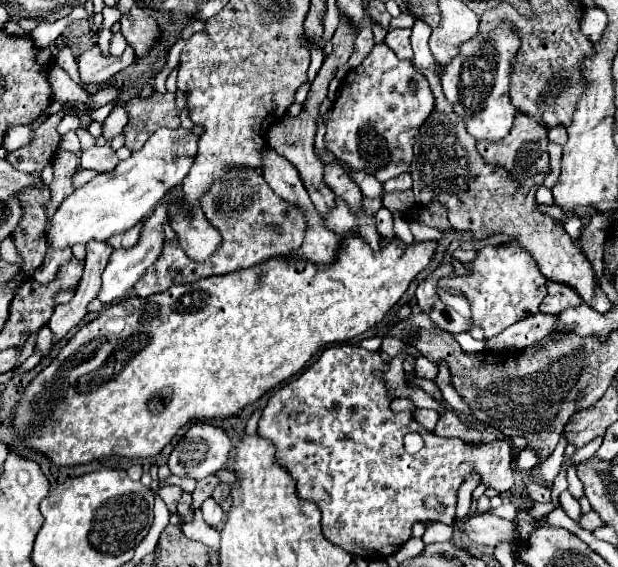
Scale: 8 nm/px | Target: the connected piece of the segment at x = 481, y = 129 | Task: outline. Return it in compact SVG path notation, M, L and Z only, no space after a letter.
M503 23L495 27L491 33L487 35L477 33L475 39L461 45L463 53L457 55L443 69L441 75L443 93L453 105L455 113L463 119L469 135L473 135L477 141L497 143L513 127L517 109L509 101L509 73L517 49L519 49L519 37L515 35L511 25Z

